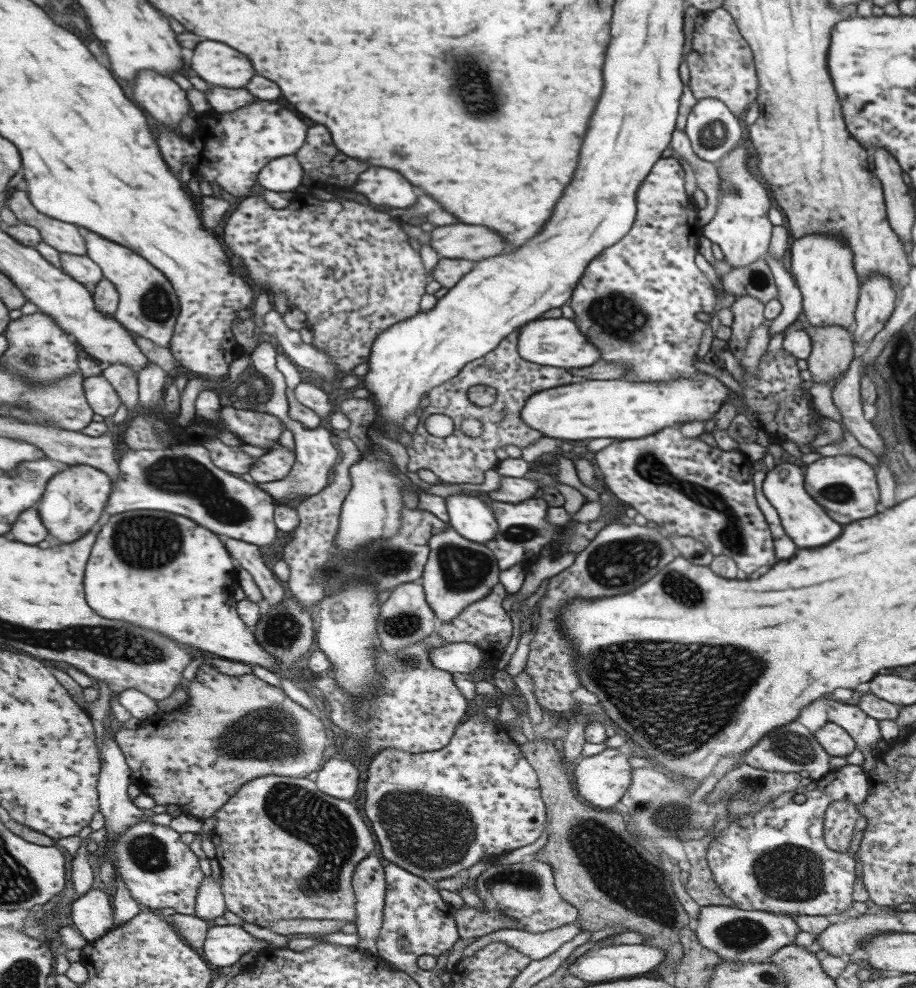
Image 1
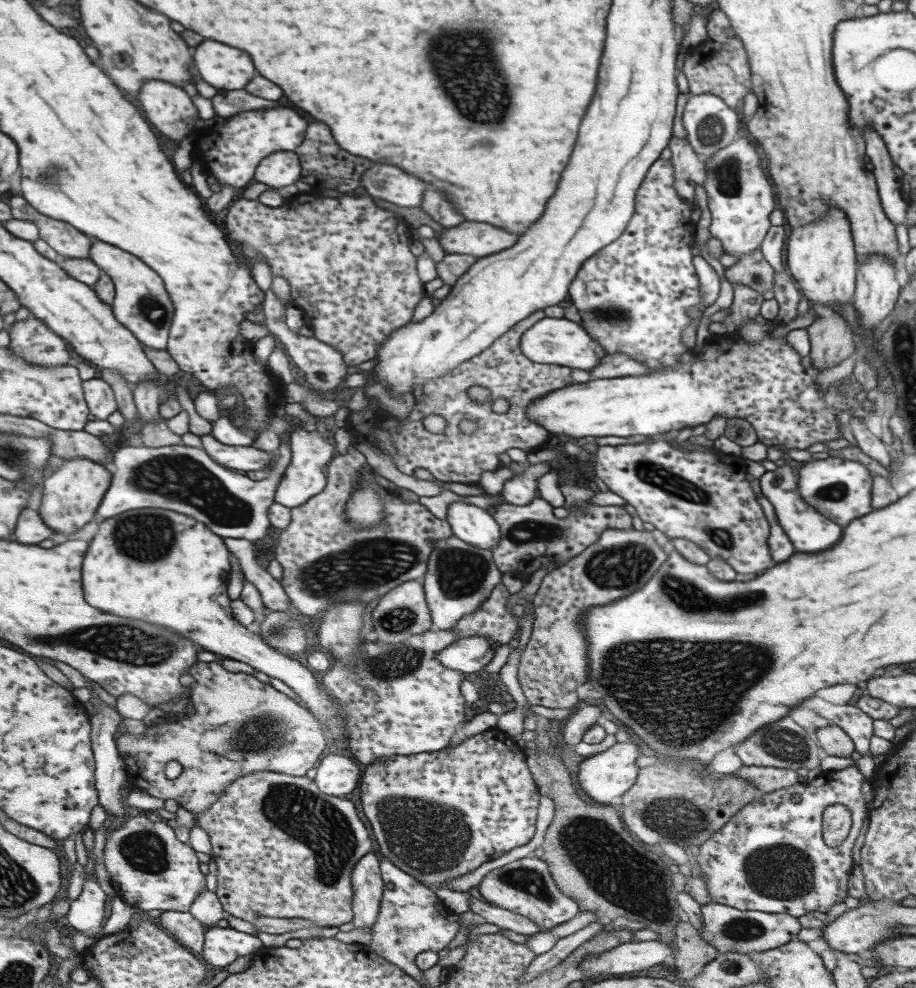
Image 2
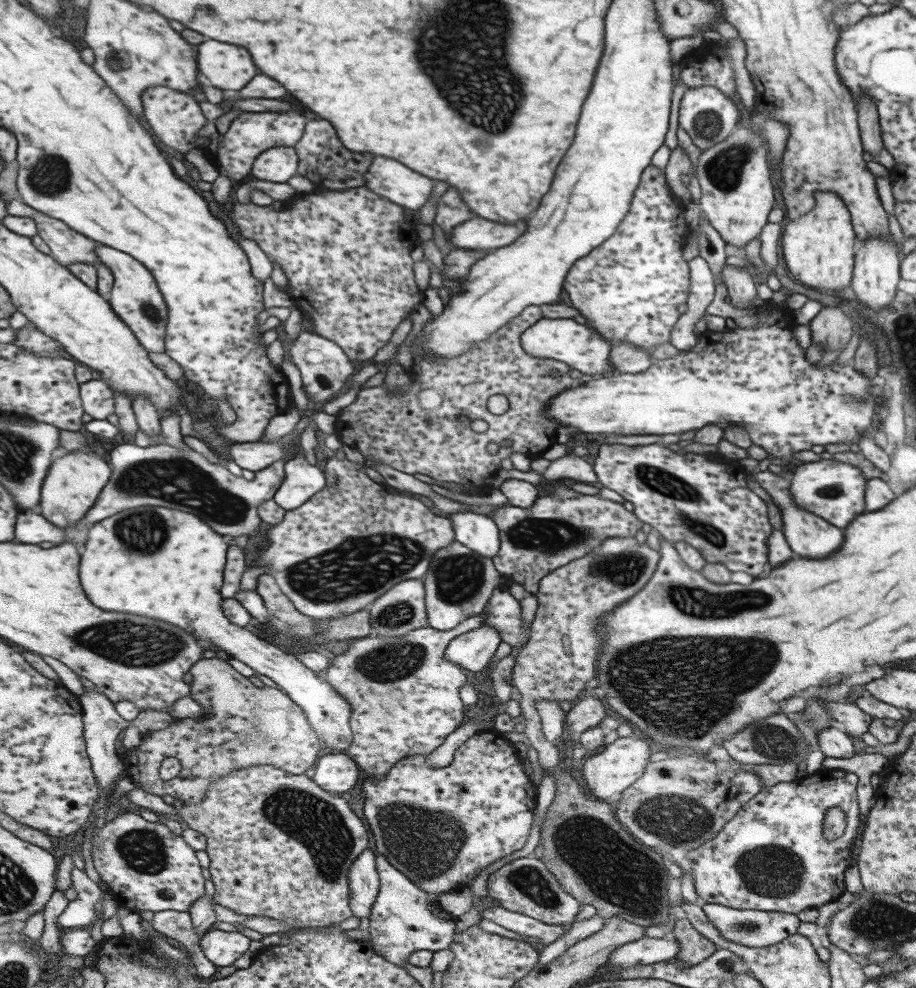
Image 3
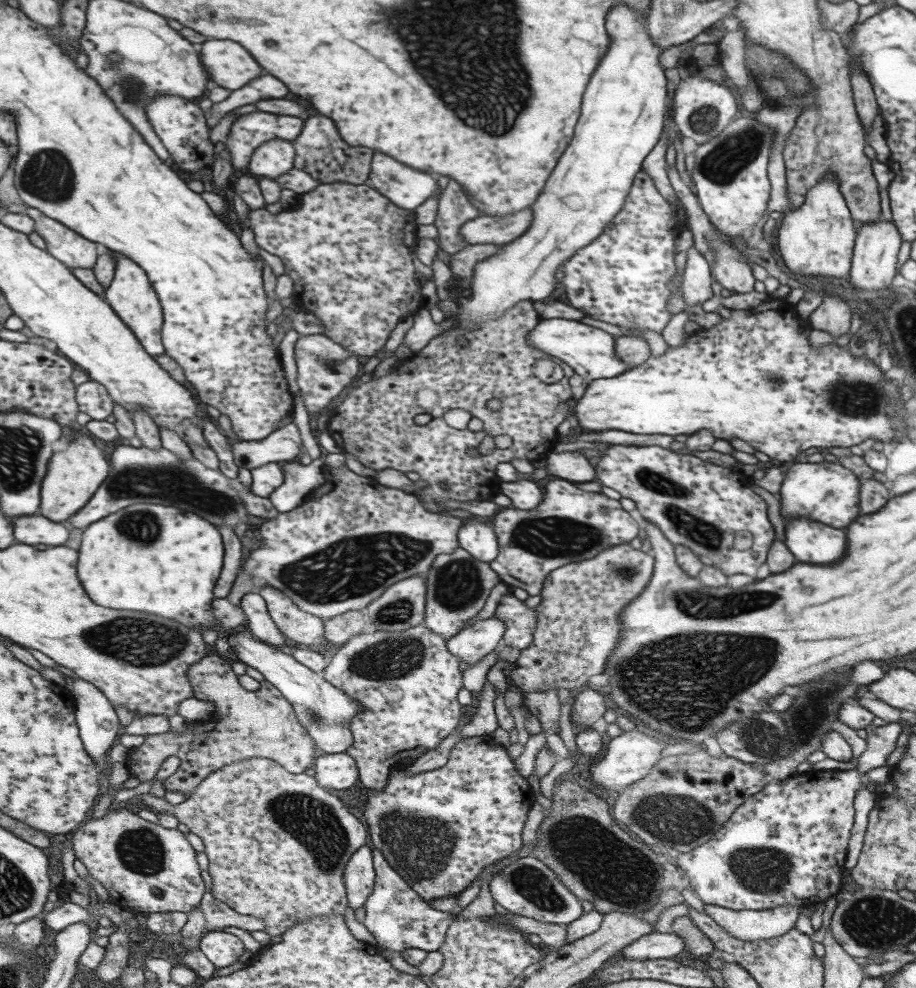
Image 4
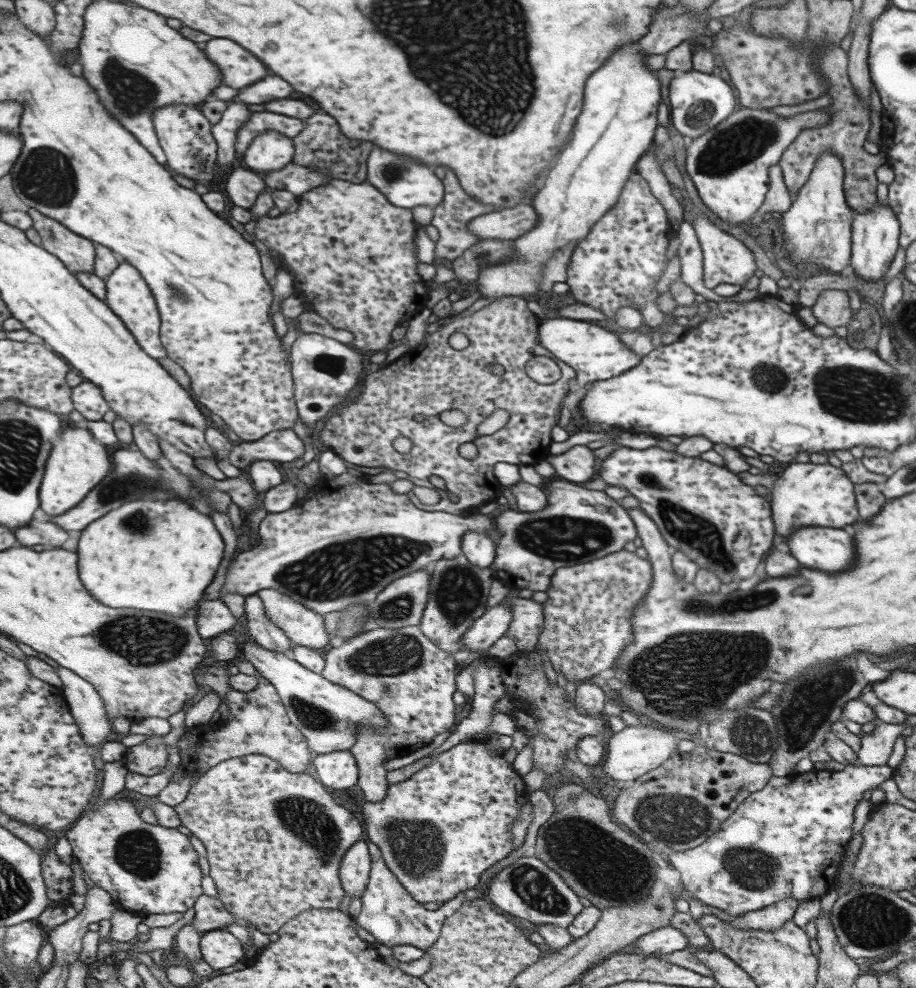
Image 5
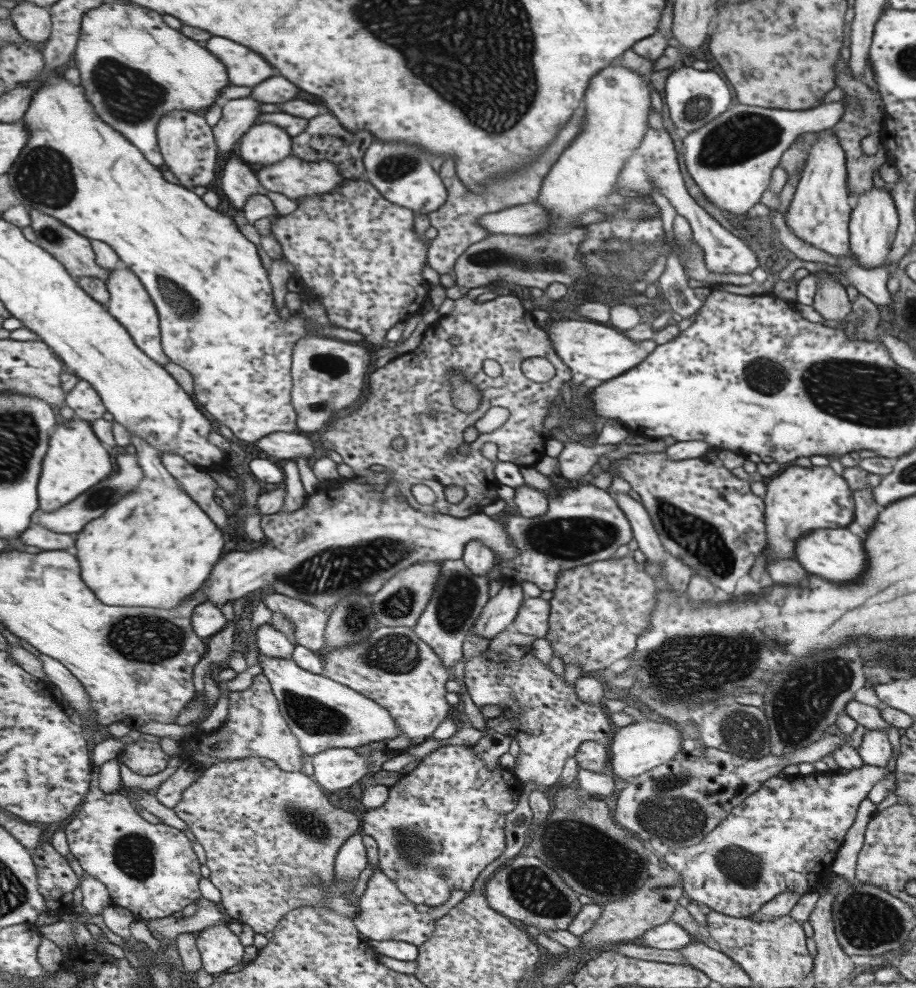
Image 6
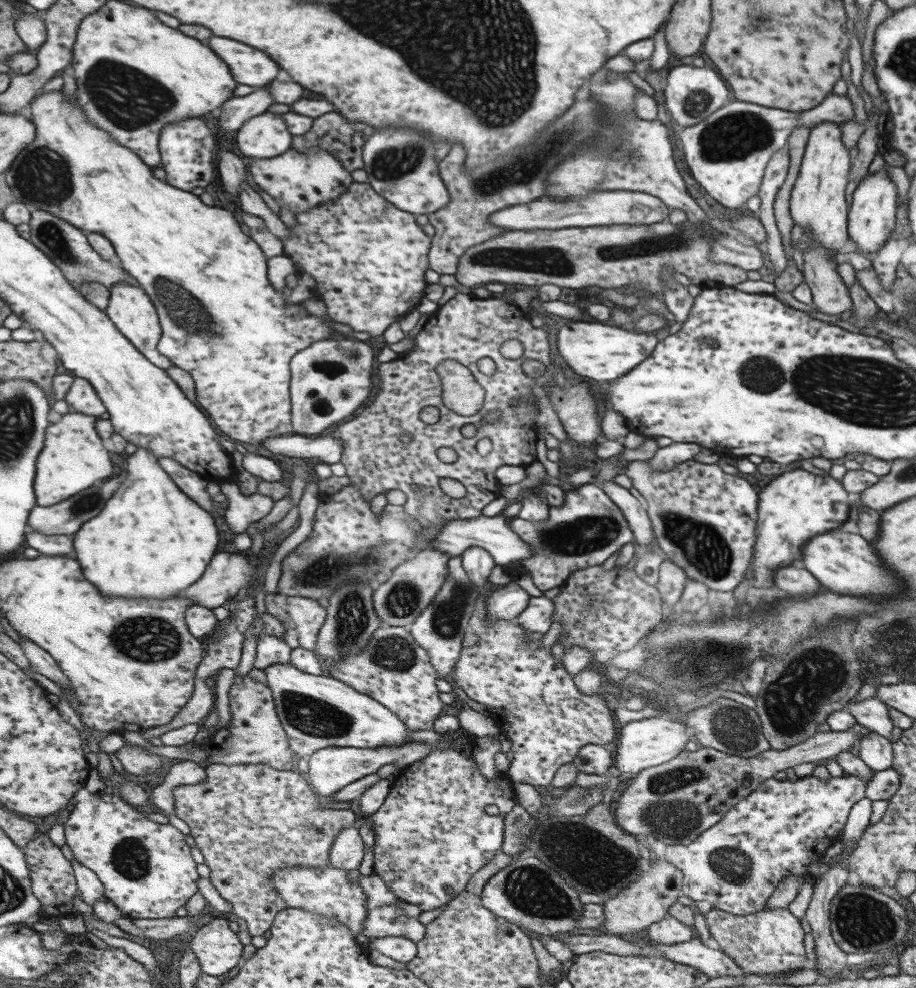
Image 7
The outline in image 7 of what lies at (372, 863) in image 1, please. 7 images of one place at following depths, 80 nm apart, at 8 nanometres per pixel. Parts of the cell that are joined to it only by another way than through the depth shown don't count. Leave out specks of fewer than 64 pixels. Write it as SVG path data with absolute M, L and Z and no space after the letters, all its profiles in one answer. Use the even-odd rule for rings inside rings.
M352 826L341 831L336 844L329 855L333 867L341 870L357 870L363 862L363 850L366 849L359 827Z

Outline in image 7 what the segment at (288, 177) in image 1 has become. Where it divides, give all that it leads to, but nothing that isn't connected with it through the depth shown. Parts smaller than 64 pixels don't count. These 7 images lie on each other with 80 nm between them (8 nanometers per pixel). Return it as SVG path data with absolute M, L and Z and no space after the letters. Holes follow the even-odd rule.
M267 112L267 114L261 114L253 120L247 122L247 126L243 126L243 129L237 133L234 139L234 146L236 151L244 159L273 159L286 154L289 149L292 148L293 135L287 127L285 120L281 118L283 114L273 114L273 112Z

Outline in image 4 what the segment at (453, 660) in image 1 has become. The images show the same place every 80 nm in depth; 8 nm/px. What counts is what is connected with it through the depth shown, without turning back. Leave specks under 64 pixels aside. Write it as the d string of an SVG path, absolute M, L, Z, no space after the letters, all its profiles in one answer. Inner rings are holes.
M495 616L475 621L469 627L461 628L455 637L449 638L447 648L470 667L501 643L503 631L503 621Z

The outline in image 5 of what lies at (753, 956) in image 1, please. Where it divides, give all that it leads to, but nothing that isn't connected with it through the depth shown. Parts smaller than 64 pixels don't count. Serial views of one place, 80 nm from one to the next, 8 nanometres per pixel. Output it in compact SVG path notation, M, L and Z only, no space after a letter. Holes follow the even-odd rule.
M784 898L781 901L777 901L776 904L766 906L764 909L756 911L749 911L743 915L730 915L724 910L703 905L703 915L716 915L720 920L728 922L733 928L740 928L740 930L764 930L769 932L770 930L777 930L782 928L787 922L791 920L793 912L797 908L797 900L792 898Z

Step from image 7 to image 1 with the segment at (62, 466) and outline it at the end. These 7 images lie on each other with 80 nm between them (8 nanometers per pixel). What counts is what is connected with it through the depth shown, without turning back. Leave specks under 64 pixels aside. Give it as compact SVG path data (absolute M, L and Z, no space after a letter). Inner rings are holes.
M90 464L69 465L69 468L49 481L38 508L51 535L57 536L61 544L75 542L81 540L95 524L101 522L113 491L114 482L105 471Z

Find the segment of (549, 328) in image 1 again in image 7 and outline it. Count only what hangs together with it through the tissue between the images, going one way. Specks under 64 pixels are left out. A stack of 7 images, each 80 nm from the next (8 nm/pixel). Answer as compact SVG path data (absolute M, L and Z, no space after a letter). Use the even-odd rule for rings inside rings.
M567 321L559 328L555 344L558 344L559 359L565 370L597 382L609 382L624 377L647 358L655 346L655 336L651 333L633 334L606 322Z

